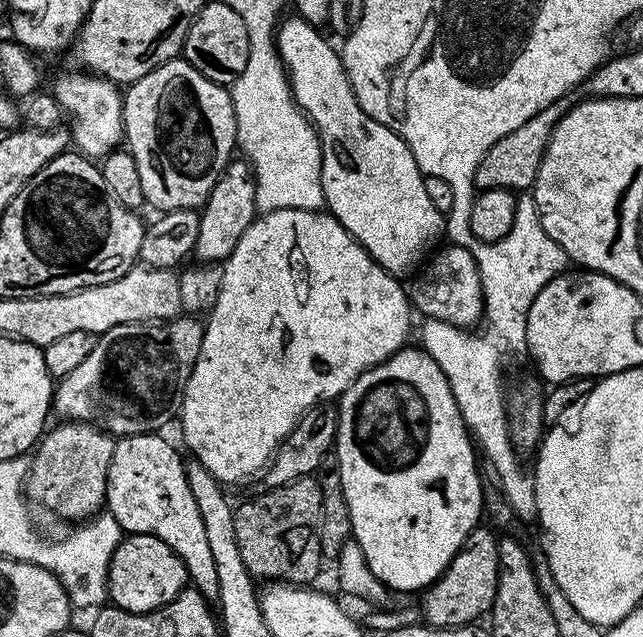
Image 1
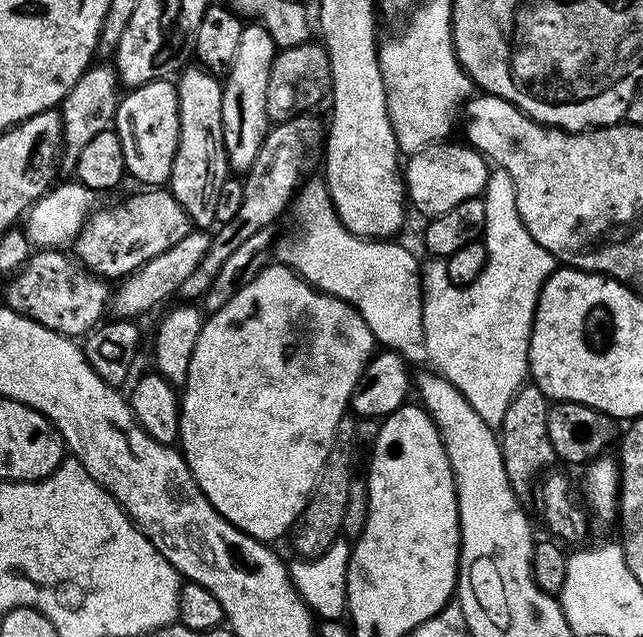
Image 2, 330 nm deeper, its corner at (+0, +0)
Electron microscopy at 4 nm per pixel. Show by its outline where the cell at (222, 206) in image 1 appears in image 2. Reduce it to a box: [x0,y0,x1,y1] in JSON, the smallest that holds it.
[222,22,278,174]

